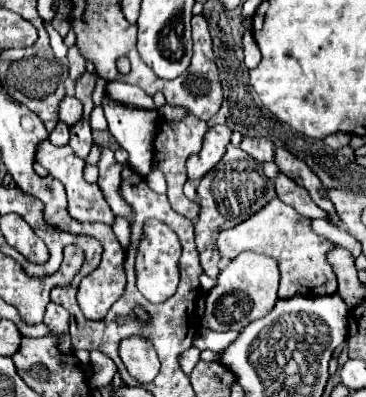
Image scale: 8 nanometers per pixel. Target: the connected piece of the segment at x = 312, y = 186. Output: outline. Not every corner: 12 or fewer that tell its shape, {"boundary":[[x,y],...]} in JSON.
{"boundary":[[278,148],[274,162],[282,174],[306,188],[320,208],[338,220],[328,192],[300,158]]}

